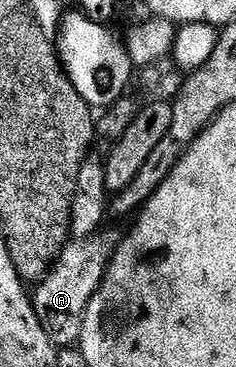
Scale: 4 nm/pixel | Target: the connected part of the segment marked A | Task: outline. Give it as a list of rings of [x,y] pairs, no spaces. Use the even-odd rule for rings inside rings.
[[[102,229],[92,239],[73,239],[57,255],[55,262],[45,273],[44,279],[32,288],[33,308],[51,340],[58,349],[69,349],[80,344],[83,321],[89,303],[95,297],[99,285],[105,279],[109,262],[123,238],[122,232]]]

